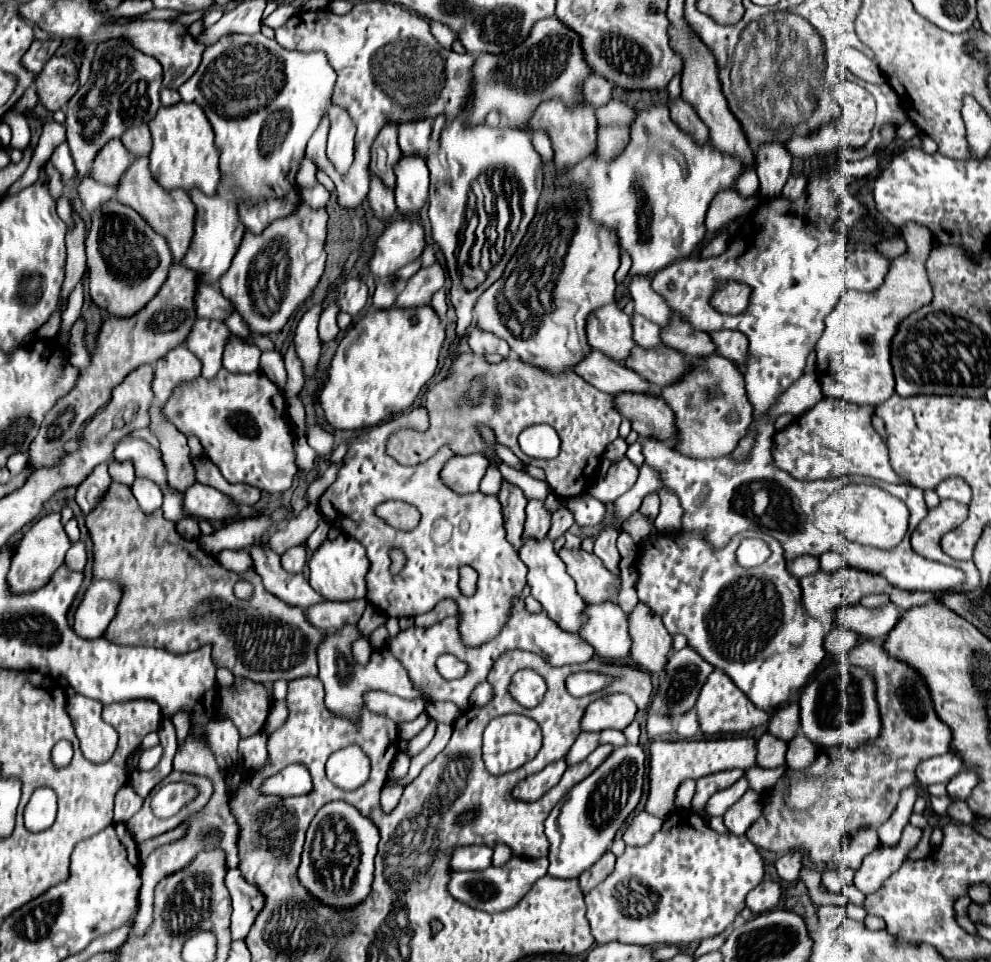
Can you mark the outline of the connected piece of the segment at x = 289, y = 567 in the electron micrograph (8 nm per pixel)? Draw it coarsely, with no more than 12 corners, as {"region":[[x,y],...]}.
{"region":[[305,546],[289,548],[281,556],[287,572],[299,574],[307,564]]}

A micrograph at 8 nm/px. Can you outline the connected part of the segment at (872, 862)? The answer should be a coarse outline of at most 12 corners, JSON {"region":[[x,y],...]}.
{"region":[[907,824],[895,846],[877,846],[855,872],[863,894],[907,860],[921,828]]}

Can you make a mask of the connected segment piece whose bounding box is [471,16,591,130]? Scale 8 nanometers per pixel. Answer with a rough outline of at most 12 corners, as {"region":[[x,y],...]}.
{"region":[[539,20],[507,54],[473,66],[471,122],[497,108],[527,128],[533,110],[561,98],[579,106],[579,36]]}

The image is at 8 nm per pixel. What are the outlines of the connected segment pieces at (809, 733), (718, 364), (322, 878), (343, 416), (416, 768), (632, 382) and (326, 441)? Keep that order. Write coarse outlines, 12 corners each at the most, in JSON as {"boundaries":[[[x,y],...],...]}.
{"boundaries":[[[827,664],[803,688],[797,734],[857,750],[879,736],[875,680]],[[713,354],[663,388],[675,448],[731,454],[753,406],[743,374]],[[347,802],[313,818],[297,878],[335,910],[371,892],[379,830]],[[431,306],[367,312],[319,408],[331,428],[407,410],[435,374]],[[437,724],[435,738],[421,754],[411,758],[409,774],[389,786],[409,784],[421,768],[447,746],[451,726]],[[593,350],[577,366],[583,380],[607,394],[651,394],[635,370]],[[317,424],[307,432],[309,446],[325,456],[333,448],[333,436]]]}

